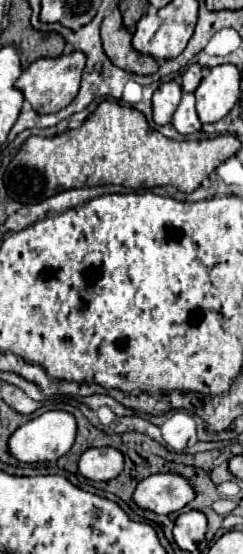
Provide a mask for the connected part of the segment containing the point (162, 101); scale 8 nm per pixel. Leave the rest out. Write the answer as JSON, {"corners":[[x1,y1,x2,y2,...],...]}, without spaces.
{"corners":[[171,80,171,82,163,82,155,94,153,94,153,120,157,126,165,126,171,122,171,114,175,112,175,106,179,104,183,90,181,86]]}

